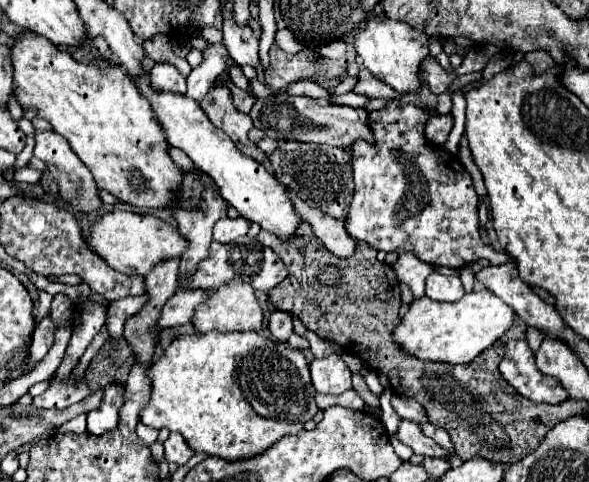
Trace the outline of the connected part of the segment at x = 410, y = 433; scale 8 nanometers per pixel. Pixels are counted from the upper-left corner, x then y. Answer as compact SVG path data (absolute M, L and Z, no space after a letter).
M402 420L396 434L404 444L408 444L414 450L414 454L422 454L422 456L430 456L430 458L452 458L446 448L436 444L432 438L426 438L420 432L420 426L416 422Z

